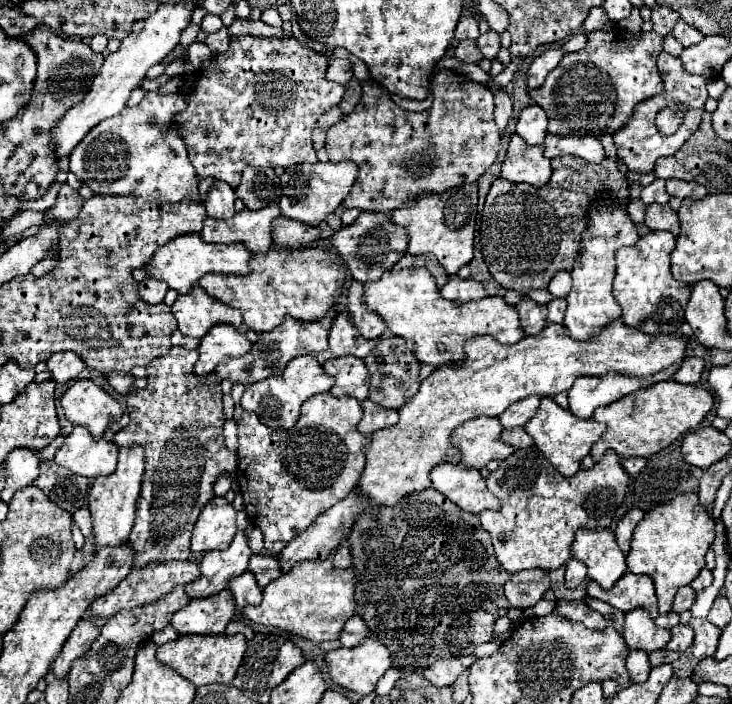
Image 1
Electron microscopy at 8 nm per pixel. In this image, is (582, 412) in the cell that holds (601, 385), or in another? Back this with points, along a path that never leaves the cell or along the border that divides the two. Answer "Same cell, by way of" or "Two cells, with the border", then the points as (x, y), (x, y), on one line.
Same cell, by way of (592, 399)

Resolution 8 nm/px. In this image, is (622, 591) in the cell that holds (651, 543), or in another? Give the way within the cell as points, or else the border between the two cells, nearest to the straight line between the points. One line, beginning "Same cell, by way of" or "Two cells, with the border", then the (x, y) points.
Two cells, with the border (628, 571), (638, 575), (646, 574), (647, 576), (650, 576), (653, 579), (656, 590), (656, 597), (658, 598), (658, 615)

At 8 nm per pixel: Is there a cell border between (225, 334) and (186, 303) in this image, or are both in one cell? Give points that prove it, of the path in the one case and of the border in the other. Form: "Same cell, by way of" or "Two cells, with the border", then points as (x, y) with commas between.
Two cells, with the border (200, 339), (204, 338), (205, 334), (208, 334), (209, 330), (217, 324), (227, 323), (241, 328)

